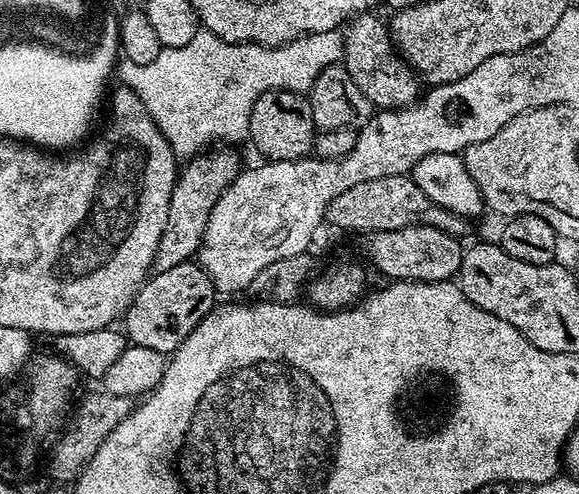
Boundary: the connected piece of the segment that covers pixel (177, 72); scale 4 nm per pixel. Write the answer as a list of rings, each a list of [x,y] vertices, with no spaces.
[[[207,30],[197,31],[196,36],[181,48],[161,47],[158,58],[145,64],[125,63],[123,87],[129,88],[138,96],[142,106],[150,114],[150,118],[162,130],[172,153],[178,158],[199,156],[201,152],[211,149],[221,140],[224,146],[236,146],[248,135],[250,110],[254,102],[264,92],[272,92],[276,88],[285,88],[291,92],[307,93],[322,74],[332,64],[340,64],[344,54],[344,38],[339,31],[310,32],[297,35],[287,44],[265,46],[245,42],[230,44]]]

